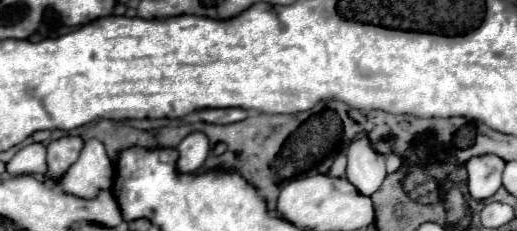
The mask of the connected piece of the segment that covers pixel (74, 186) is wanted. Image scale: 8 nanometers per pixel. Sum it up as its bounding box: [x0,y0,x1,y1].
[58,140,114,198]

